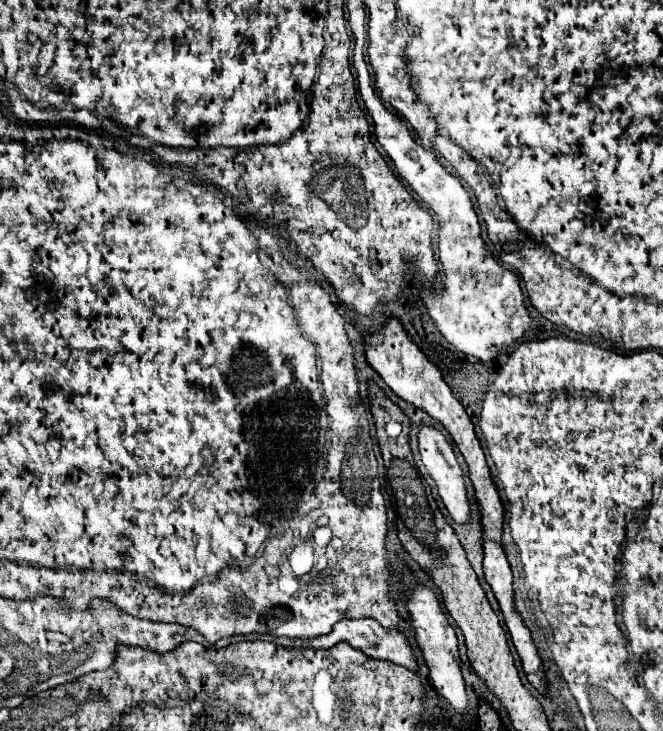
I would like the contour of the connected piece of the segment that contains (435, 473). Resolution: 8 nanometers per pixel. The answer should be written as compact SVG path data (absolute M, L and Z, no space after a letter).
M420 422L420 428L418 428L418 450L420 450L420 456L422 456L424 468L428 470L428 474L436 482L438 494L440 494L446 510L450 512L454 522L466 524L470 520L470 506L468 506L466 486L464 486L464 478L462 478L462 468L460 468L460 464L456 460L456 454L452 450L452 446L444 438L444 434L440 430L436 430L430 422Z

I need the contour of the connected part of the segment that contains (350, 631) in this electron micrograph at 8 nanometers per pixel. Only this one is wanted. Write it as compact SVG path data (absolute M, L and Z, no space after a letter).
M372 618L342 620L340 624L336 624L332 628L330 634L324 634L324 636L318 636L318 638L308 638L308 646L312 646L312 648L332 648L332 646L336 646L342 640L346 640L350 646L362 650L370 658L390 660L390 662L400 664L400 666L404 666L408 670L416 670L416 656L414 656L410 644L408 644L408 640L404 638L404 634L398 632L398 630L388 630L388 628L380 626L376 620L372 620Z

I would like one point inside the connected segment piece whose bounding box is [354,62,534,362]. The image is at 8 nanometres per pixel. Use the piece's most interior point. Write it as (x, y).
(481, 311)

